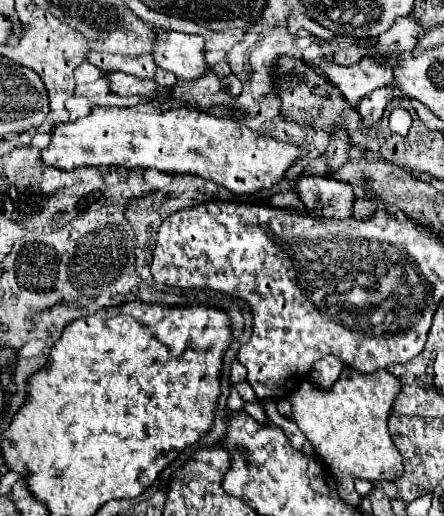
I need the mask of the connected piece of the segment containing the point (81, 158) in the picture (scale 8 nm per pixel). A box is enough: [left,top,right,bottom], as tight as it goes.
[42,104,308,194]

